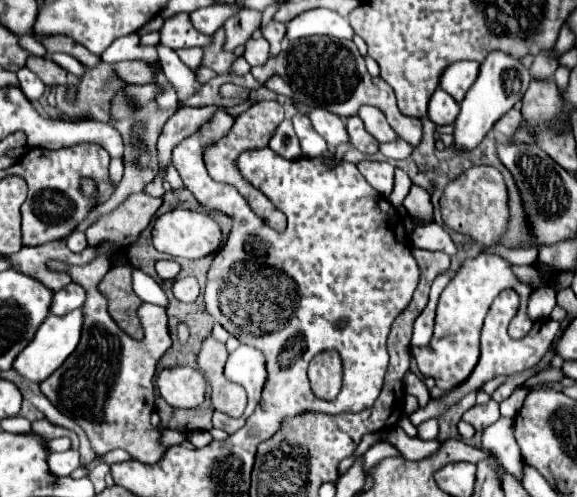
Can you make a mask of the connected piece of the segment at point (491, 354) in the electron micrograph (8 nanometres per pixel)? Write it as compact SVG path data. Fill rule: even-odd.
M504 290L496 296L496 300L492 302L488 314L486 314L486 320L484 320L484 328L482 328L482 338L480 338L480 360L476 364L476 368L472 370L472 374L468 376L468 380L464 380L462 384L458 384L454 390L450 390L448 394L440 396L440 398L430 398L430 402L424 406L424 408L418 408L414 414L410 414L410 420L414 426L422 424L424 420L428 418L440 418L446 410L450 410L462 396L470 394L470 392L478 392L480 386L496 376L502 376L502 374L514 374L514 372L522 372L522 370L528 370L532 366L536 366L542 356L546 354L546 348L550 348L556 332L560 330L560 324L554 322L554 320L538 320L536 326L532 326L532 330L520 338L520 340L514 340L508 336L506 332L506 326L509 325L511 319L515 316L519 308L519 296L515 291Z

